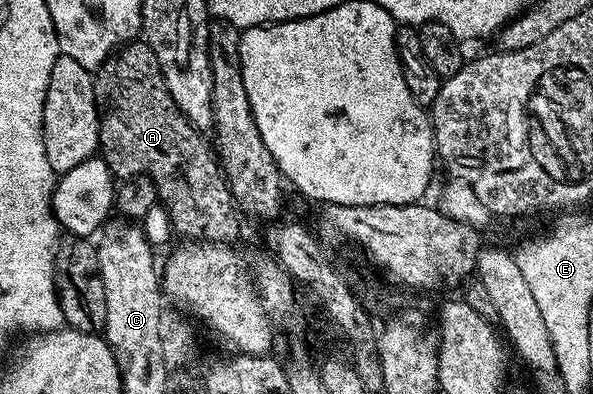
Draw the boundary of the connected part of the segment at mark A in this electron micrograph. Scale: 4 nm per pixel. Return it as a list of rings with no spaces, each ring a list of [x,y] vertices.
[[[134,39],[116,57],[109,81],[117,85],[121,97],[115,98],[113,105],[102,104],[99,109],[97,144],[101,160],[107,163],[114,178],[146,173],[153,180],[158,202],[168,211],[174,234],[182,233],[182,238],[194,241],[236,242],[242,214],[210,142],[201,138],[202,130],[196,129],[171,99],[155,51],[144,40]]]

